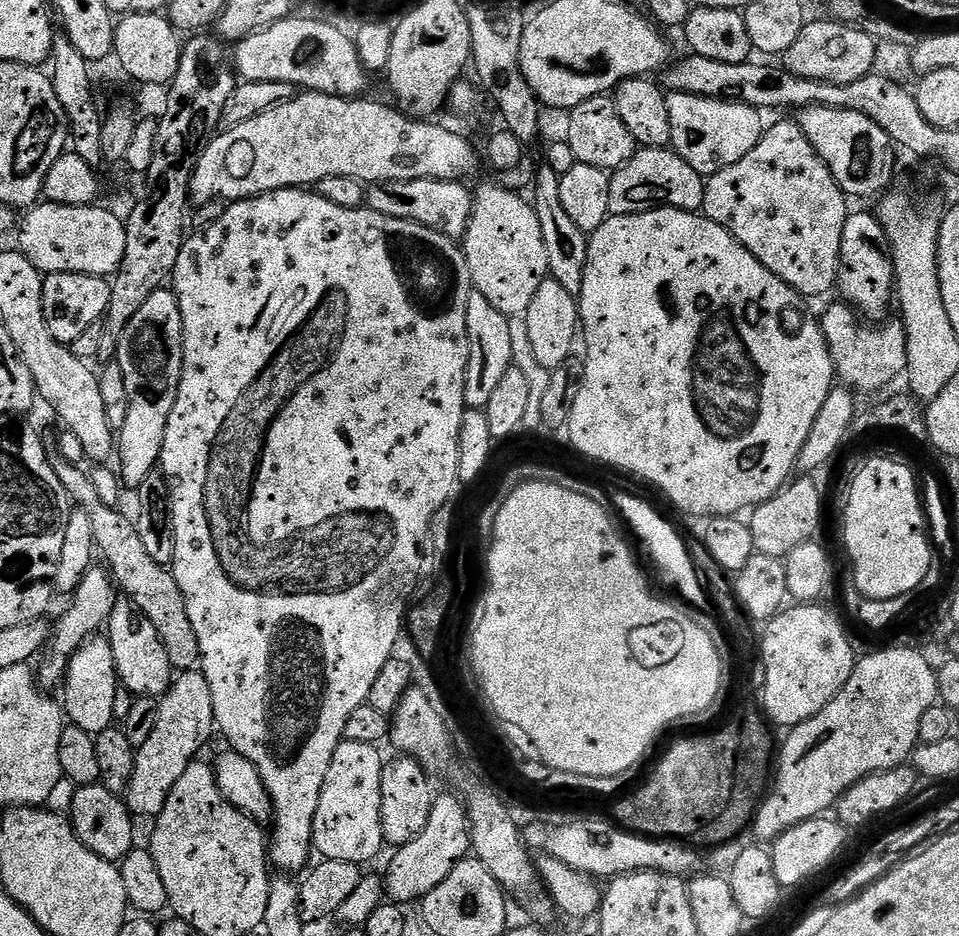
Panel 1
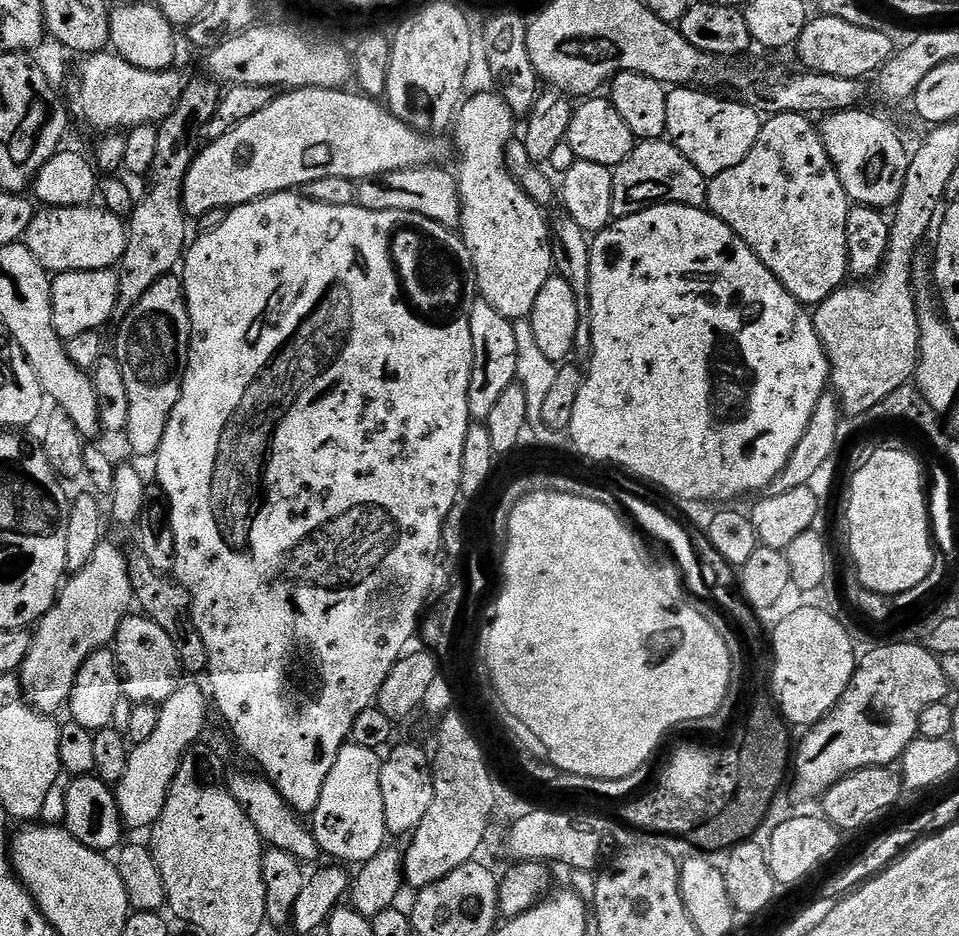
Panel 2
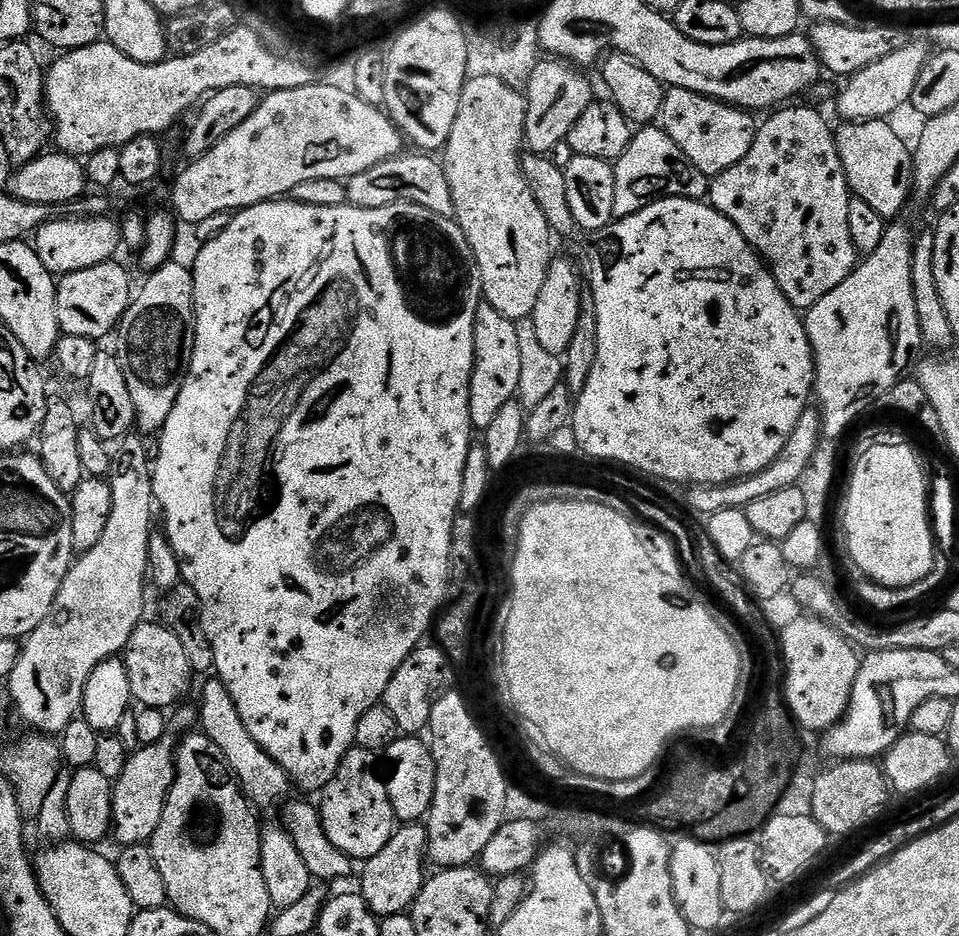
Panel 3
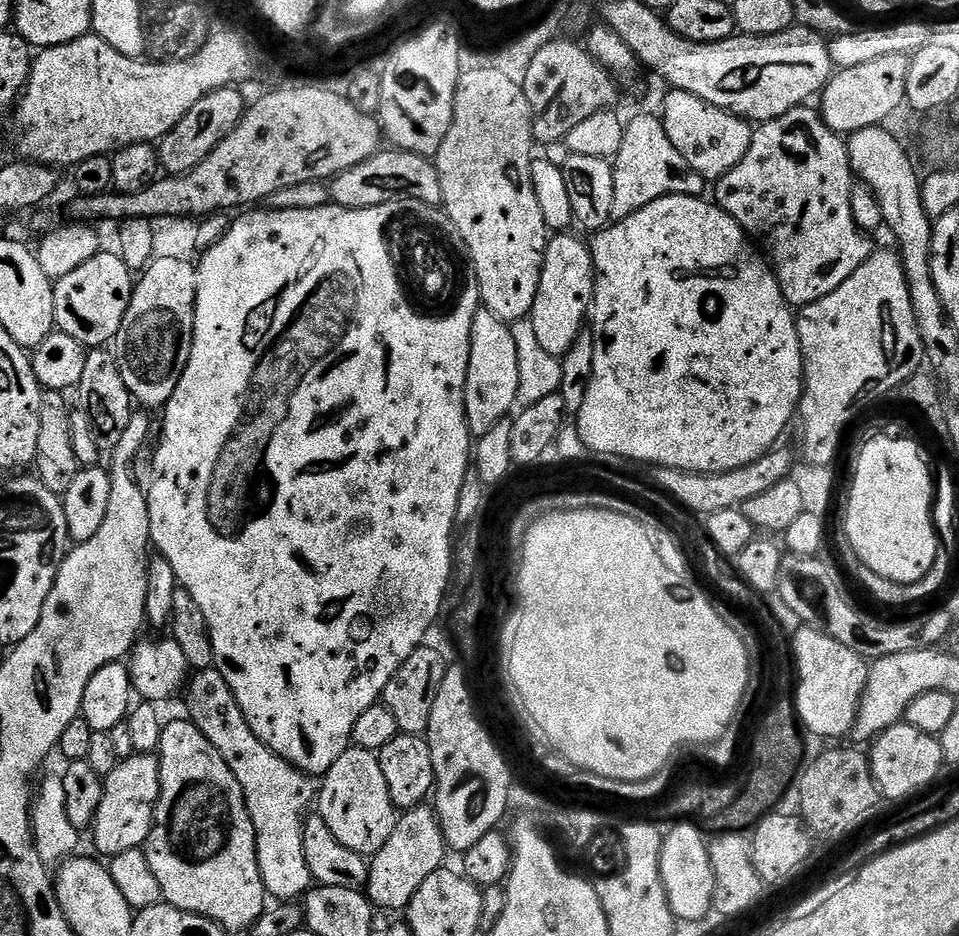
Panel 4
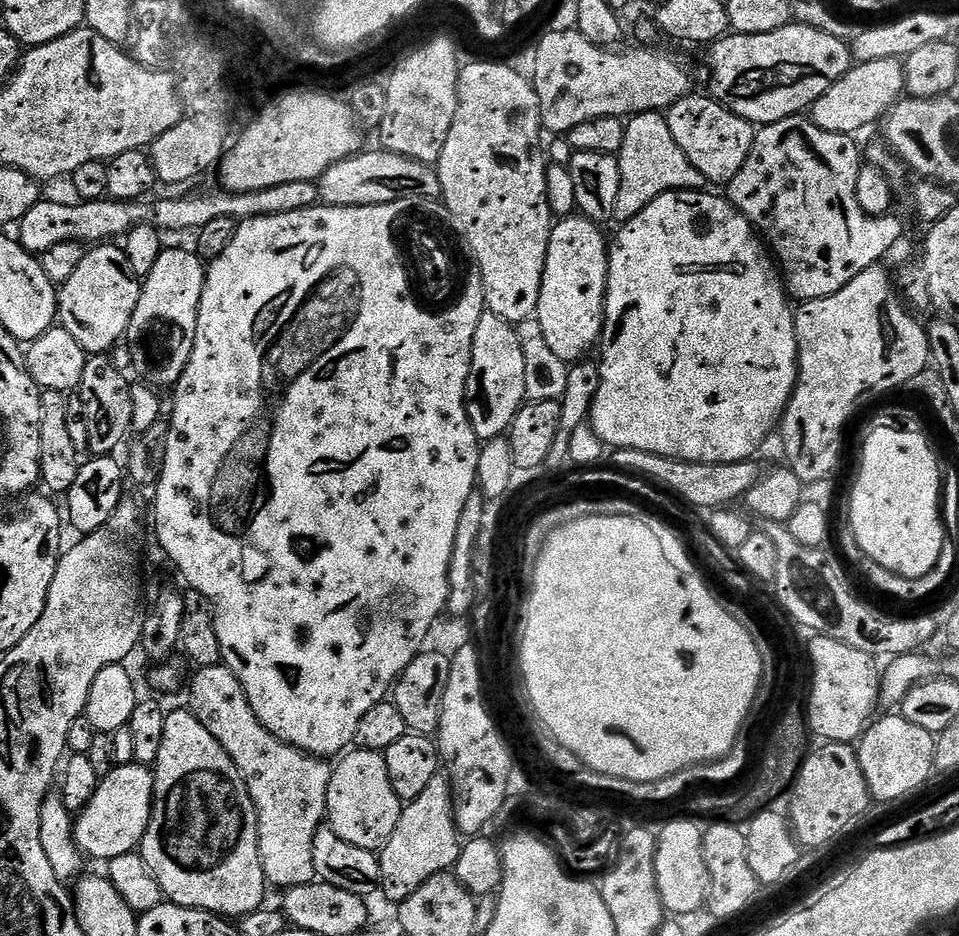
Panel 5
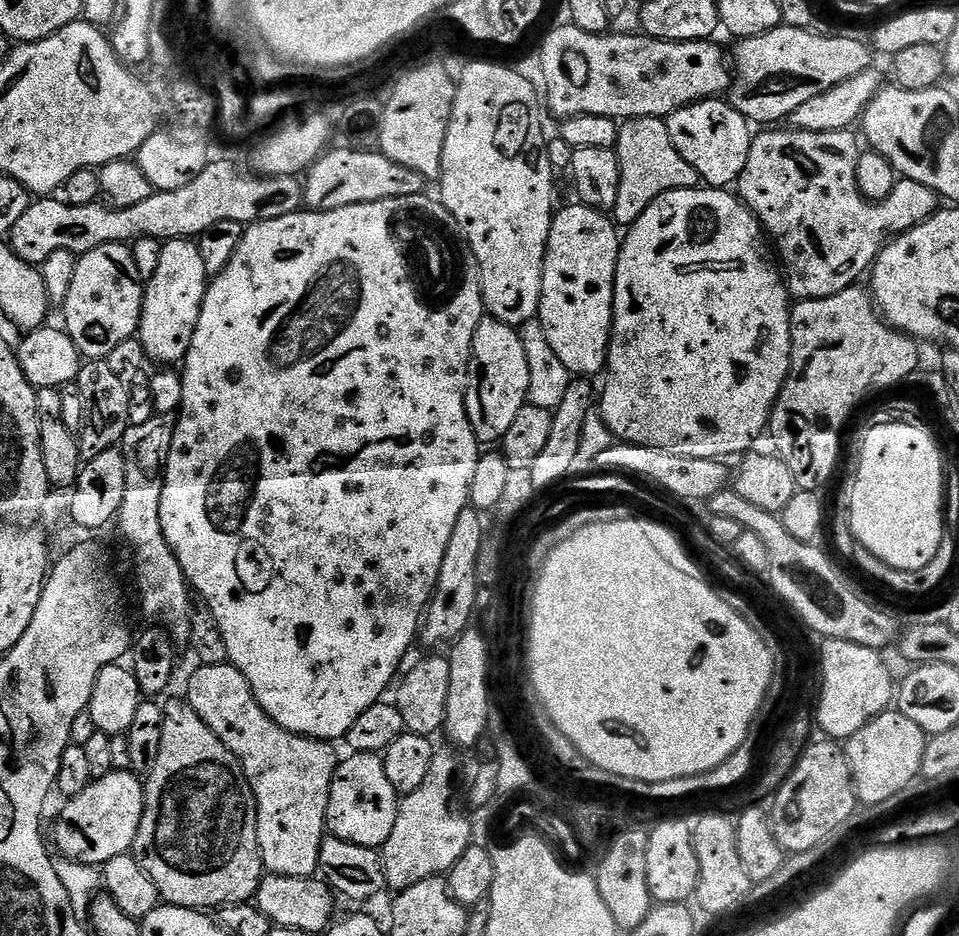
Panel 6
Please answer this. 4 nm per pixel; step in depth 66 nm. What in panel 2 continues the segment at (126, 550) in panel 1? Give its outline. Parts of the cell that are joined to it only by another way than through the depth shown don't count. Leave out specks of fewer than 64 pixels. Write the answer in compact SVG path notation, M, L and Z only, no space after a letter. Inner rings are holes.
M142 558L133 559L129 563L128 577L132 580L132 594L138 608L140 604L139 611L170 636L170 641L173 642L174 650L180 659L181 669L185 673L203 673L208 666L208 655L198 630L192 627L188 591L175 579L154 571Z

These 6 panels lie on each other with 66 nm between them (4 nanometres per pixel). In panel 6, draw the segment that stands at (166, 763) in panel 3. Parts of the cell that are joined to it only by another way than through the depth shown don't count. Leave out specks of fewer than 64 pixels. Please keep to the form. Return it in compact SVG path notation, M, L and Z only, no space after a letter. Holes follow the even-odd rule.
M131 770L110 771L101 780L93 780L82 790L82 794L71 797L56 820L56 844L60 847L59 855L72 861L93 866L103 866L110 858L132 852L132 843L136 841L138 826L144 813L144 784L141 777Z

